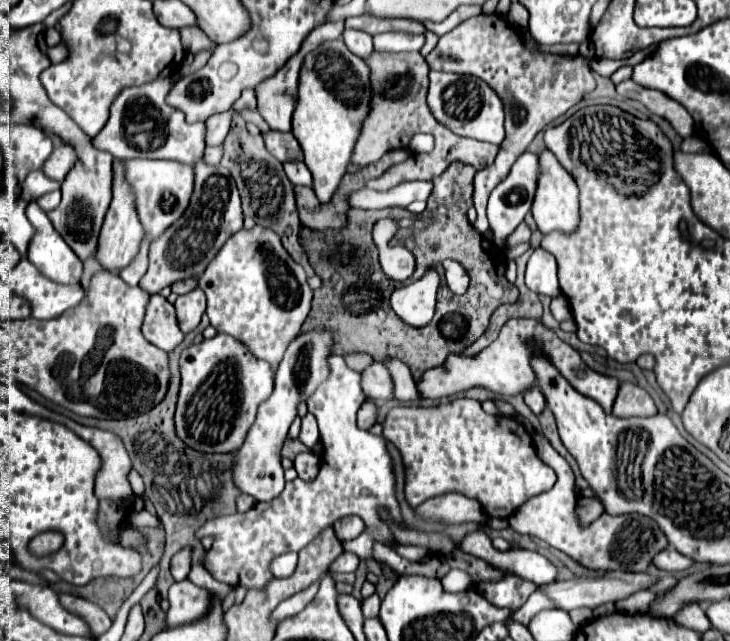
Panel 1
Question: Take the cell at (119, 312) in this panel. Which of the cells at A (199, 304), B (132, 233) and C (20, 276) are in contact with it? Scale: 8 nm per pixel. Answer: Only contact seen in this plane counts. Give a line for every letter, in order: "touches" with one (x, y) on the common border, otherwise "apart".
A: apart
B: touches (109, 271)
C: touches (62, 313)

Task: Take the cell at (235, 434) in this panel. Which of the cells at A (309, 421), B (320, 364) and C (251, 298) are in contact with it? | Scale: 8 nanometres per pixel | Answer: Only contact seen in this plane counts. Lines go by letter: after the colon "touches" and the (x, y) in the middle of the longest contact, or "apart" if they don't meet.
A: apart
B: touches (256, 413)
C: touches (248, 350)

